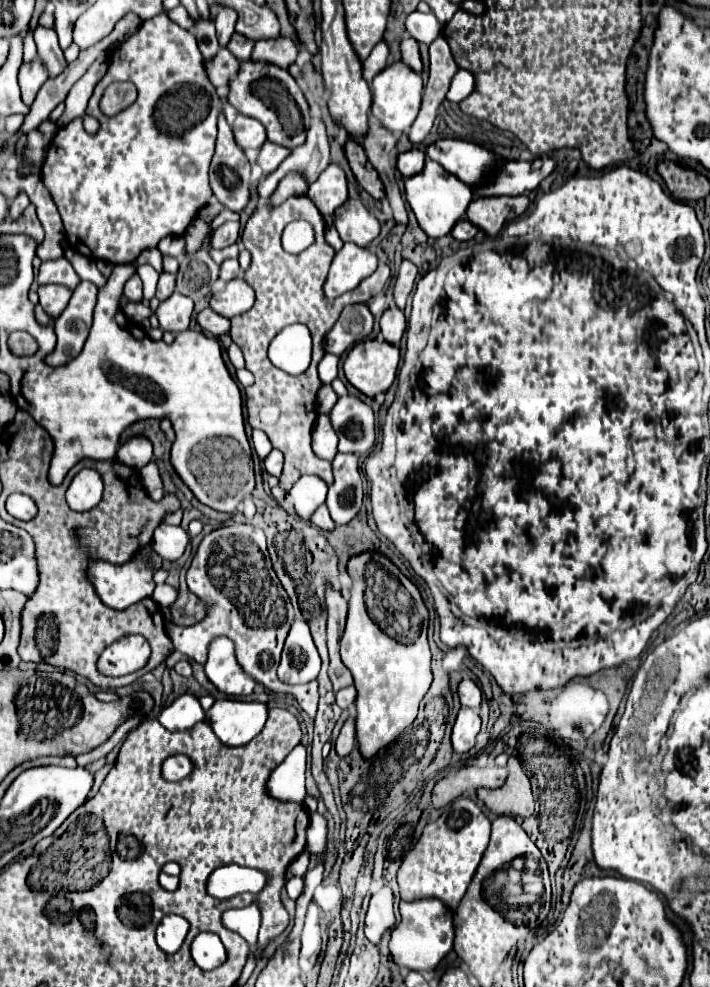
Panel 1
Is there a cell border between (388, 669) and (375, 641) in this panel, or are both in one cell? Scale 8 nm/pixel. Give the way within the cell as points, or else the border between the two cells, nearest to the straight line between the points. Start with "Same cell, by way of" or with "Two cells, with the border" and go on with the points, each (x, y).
Same cell, by way of (386, 652)

